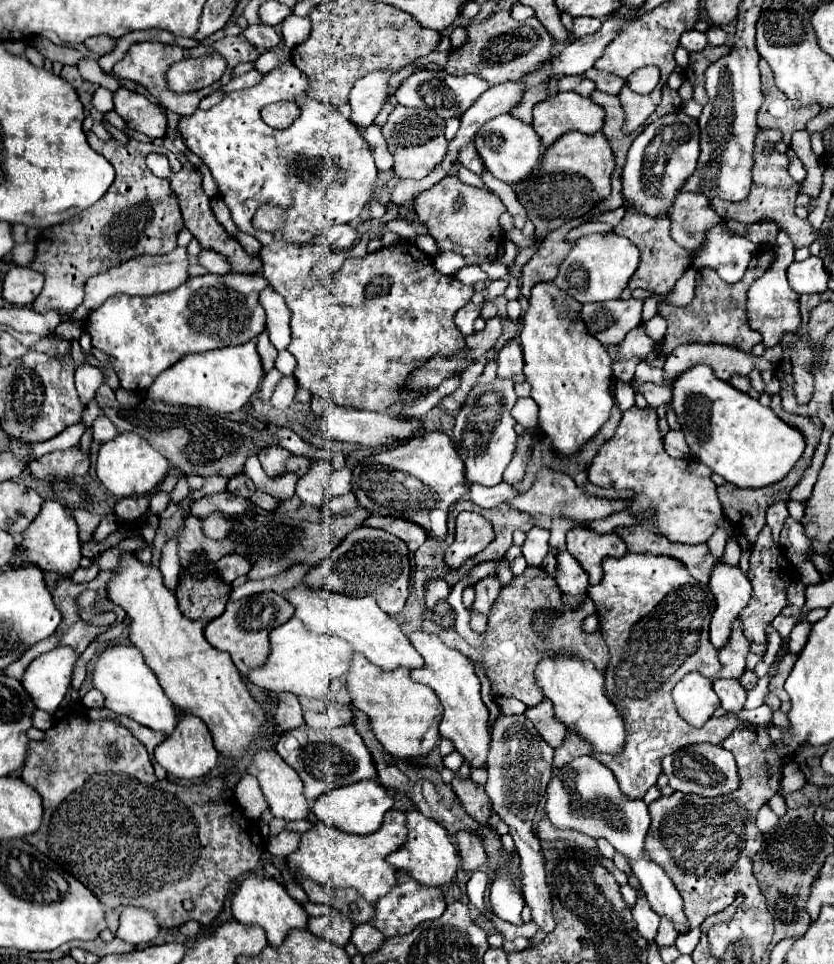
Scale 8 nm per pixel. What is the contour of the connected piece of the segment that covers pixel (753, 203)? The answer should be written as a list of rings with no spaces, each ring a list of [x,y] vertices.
[[[761,129],[755,137],[755,149],[753,151],[753,187],[751,187],[751,193],[747,195],[747,199],[743,199],[741,203],[729,203],[729,201],[723,201],[719,197],[713,197],[709,199],[711,207],[715,213],[719,213],[723,219],[735,219],[739,223],[755,223],[755,221],[773,221],[781,231],[785,231],[795,249],[799,247],[809,247],[815,239],[817,239],[817,231],[809,225],[809,221],[805,219],[799,219],[795,215],[795,197],[799,195],[799,189],[801,189],[801,183],[793,181],[787,173],[787,155],[785,153],[765,153],[765,143],[775,143],[781,139],[781,133],[779,131],[769,131],[769,129]]]

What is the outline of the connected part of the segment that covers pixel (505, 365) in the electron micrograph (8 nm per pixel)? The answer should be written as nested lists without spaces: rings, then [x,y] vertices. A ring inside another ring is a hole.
[[[515,339],[507,341],[501,347],[501,351],[497,355],[497,365],[499,365],[497,377],[511,379],[515,383],[525,381],[525,377],[523,377],[523,353],[521,353],[521,345]]]

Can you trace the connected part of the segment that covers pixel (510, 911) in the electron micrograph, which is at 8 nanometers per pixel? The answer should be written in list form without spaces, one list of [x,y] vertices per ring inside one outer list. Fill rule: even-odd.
[[[501,871],[503,875],[499,875],[489,891],[489,903],[491,909],[495,913],[501,913],[501,917],[513,925],[521,925],[521,909],[525,907],[525,901],[521,897],[521,893],[515,889],[511,873],[509,871]]]

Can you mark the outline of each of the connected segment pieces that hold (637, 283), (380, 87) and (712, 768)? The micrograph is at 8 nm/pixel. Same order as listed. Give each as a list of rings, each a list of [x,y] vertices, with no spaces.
[[[627,207],[625,209],[625,217],[621,219],[621,223],[615,227],[617,233],[625,235],[629,241],[633,241],[639,249],[641,249],[641,263],[639,269],[635,271],[635,275],[629,281],[629,289],[649,289],[653,293],[669,293],[675,285],[675,281],[687,271],[687,267],[691,265],[691,257],[693,253],[681,245],[677,245],[671,235],[669,235],[669,219],[663,217],[649,217],[645,213],[635,213],[635,207]]]
[[[369,73],[357,81],[357,85],[349,93],[351,105],[351,121],[359,129],[365,129],[373,123],[375,115],[381,111],[387,95],[387,81],[391,73]]]
[[[711,743],[689,745],[689,747],[675,751],[673,755],[667,755],[663,759],[663,773],[667,775],[669,785],[675,791],[695,793],[701,797],[727,795],[727,793],[733,793],[735,789],[739,789],[739,785],[741,785],[733,753],[723,749],[721,745],[711,745]]]

